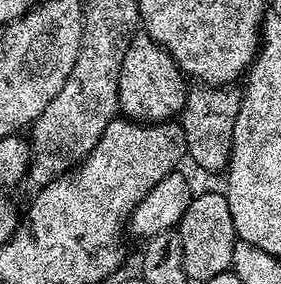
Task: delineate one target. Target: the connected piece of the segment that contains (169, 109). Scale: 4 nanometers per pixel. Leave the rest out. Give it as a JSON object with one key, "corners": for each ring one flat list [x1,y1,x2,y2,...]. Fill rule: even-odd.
{"corners":[[143,31,133,36,123,55,123,67,119,67,118,110,131,121,171,121,185,106,186,92,187,78,167,50]]}

